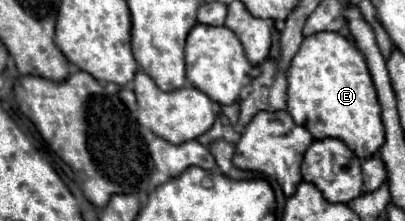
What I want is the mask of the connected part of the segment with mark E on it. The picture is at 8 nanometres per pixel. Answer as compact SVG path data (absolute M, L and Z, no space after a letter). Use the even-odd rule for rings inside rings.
M318 32L304 38L286 78L288 112L316 140L338 138L360 160L372 158L382 148L386 138L376 90L364 56L350 40L336 32Z

